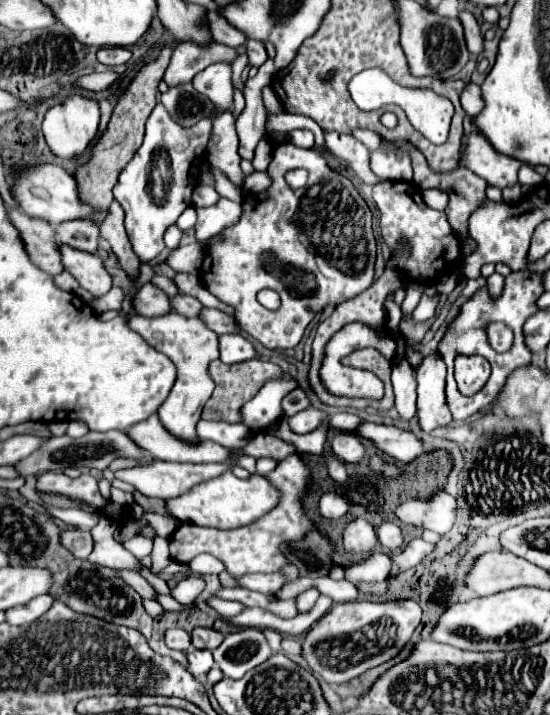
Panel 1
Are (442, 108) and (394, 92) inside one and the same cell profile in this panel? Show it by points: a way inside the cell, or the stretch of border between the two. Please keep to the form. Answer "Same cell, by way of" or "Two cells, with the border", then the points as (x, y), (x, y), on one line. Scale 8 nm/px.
Same cell, by way of (418, 102)

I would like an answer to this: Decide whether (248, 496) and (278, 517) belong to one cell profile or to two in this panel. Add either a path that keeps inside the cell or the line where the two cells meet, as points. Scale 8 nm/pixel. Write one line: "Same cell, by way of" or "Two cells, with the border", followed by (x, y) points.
Two cells, with the border (182, 523), (228, 530), (257, 521), (263, 514), (271, 511), (273, 506), (278, 504), (279, 501), (278, 490), (270, 485), (265, 476)

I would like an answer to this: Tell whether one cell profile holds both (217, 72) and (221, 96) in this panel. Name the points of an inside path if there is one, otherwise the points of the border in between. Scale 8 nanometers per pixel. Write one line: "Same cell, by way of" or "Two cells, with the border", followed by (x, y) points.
Same cell, by way of (219, 84)

